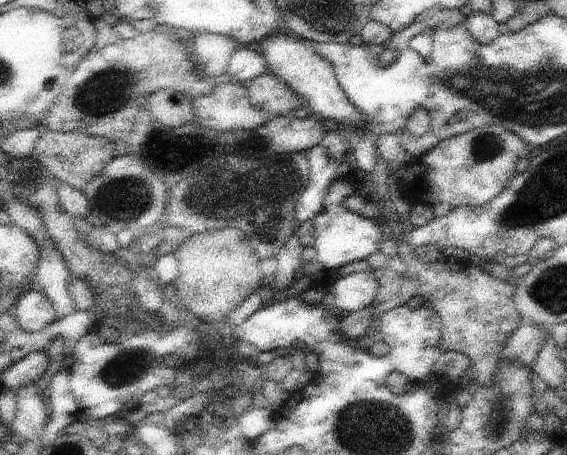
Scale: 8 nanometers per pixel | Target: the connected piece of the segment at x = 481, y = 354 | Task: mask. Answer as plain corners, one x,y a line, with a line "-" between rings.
407,241
398,244
398,255
406,264
405,273
398,273
390,266
372,270
380,286
373,305
385,312
405,305
415,296
421,298
422,306
433,309
441,319
440,349
466,354
476,381
483,387
493,386
495,370
507,343
523,322
514,301
517,286
481,272
469,260
424,263

